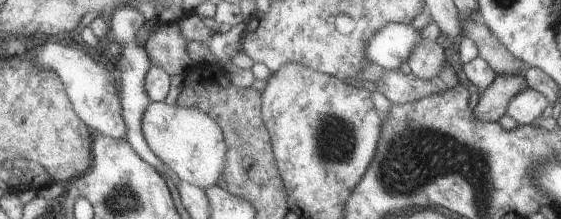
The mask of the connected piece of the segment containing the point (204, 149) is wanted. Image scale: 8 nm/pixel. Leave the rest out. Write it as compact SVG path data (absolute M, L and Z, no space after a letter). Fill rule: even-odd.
M151 102L142 120L142 133L148 147L181 179L201 189L215 187L227 157L226 139L219 125L203 111Z

